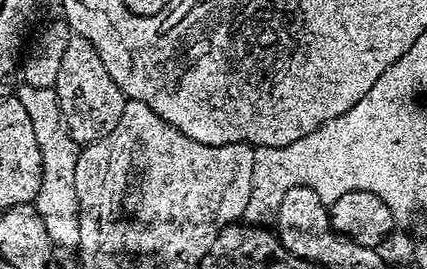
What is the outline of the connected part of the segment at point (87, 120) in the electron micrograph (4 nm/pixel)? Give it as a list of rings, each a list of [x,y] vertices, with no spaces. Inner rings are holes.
[[[69,37],[66,52],[62,54],[62,68],[58,68],[58,80],[55,84],[56,98],[60,102],[60,117],[68,129],[68,135],[77,144],[96,142],[114,132],[114,124],[122,120],[122,108],[126,101],[123,92],[110,80],[106,64],[98,52],[85,38]]]

